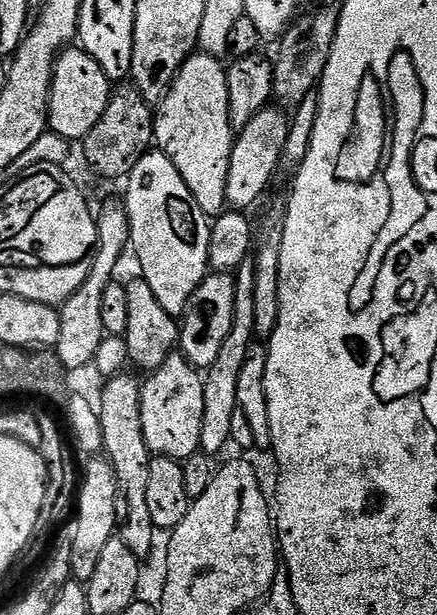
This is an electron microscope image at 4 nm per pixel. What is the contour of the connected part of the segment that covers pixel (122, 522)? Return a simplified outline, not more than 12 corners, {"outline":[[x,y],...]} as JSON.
{"outline":[[104,384],[103,454],[116,474],[115,538],[143,561],[154,456],[142,437],[141,384]]}

